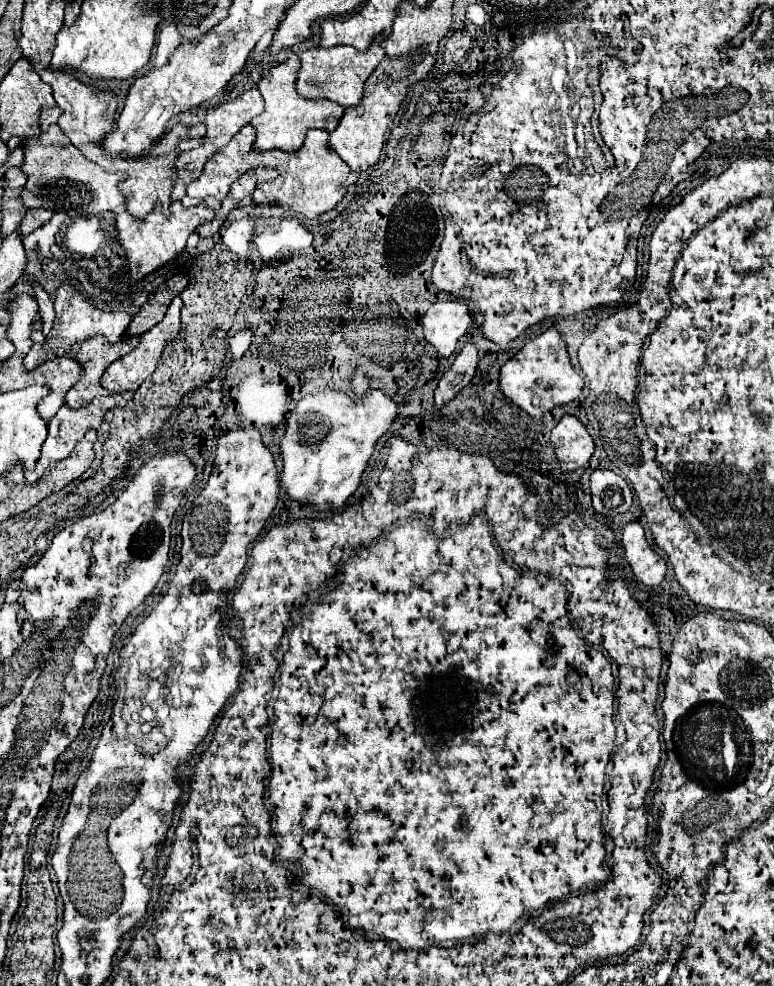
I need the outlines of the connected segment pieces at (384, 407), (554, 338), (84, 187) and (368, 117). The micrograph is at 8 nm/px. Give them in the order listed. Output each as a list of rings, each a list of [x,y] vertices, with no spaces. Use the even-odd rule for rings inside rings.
[[[379,389],[359,399],[343,391],[323,391],[303,397],[295,413],[287,419],[287,431],[281,441],[281,485],[287,489],[289,497],[319,509],[341,507],[359,487],[375,443],[397,419],[397,411],[399,405]]]
[[[551,327],[537,339],[529,341],[523,349],[519,349],[517,355],[501,367],[499,387],[505,393],[505,397],[517,403],[525,413],[529,413],[531,417],[543,417],[545,411],[575,401],[581,395],[583,379],[575,373],[559,331]]]
[[[59,107],[41,109],[39,113],[39,137],[11,137],[7,145],[23,147],[23,165],[21,171],[27,175],[27,183],[19,195],[25,209],[39,209],[41,205],[59,205],[63,213],[75,215],[97,215],[103,211],[115,211],[123,207],[123,195],[117,189],[117,183],[125,177],[123,173],[107,173],[97,163],[87,161],[83,153],[71,145],[69,137],[57,127],[57,117],[61,115]]]
[[[431,55],[425,57],[417,65],[403,63],[403,61],[393,63],[393,59],[385,57],[379,63],[379,67],[371,73],[371,77],[365,81],[365,95],[363,95],[361,103],[347,109],[341,123],[337,125],[337,129],[329,135],[329,149],[333,153],[337,153],[349,167],[353,167],[351,171],[355,171],[355,173],[365,171],[371,165],[375,165],[381,155],[385,135],[391,129],[409,89],[413,89],[413,85],[423,85],[429,77],[431,77]]]

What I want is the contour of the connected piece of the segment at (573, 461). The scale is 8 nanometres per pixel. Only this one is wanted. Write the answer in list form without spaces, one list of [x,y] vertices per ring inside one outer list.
[[[573,415],[561,417],[561,421],[551,431],[551,443],[563,471],[575,471],[579,467],[585,467],[595,449],[585,425]]]

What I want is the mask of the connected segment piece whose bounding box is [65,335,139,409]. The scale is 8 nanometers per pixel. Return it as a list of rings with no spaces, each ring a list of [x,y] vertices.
[[[101,335],[89,339],[89,341],[77,343],[67,353],[67,357],[79,361],[79,365],[81,365],[81,379],[67,391],[65,407],[79,409],[79,407],[91,403],[95,397],[101,397],[105,393],[109,393],[109,391],[105,391],[101,387],[103,371],[113,361],[117,361],[119,357],[131,353],[131,349],[135,349],[137,343],[139,343],[139,339],[131,337],[131,339],[123,339],[123,341],[115,343],[115,345],[111,345]]]

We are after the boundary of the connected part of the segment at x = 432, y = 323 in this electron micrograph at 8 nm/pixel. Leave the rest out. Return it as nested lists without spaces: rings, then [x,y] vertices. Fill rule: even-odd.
[[[439,301],[429,307],[423,317],[425,339],[437,349],[441,357],[449,357],[457,341],[473,325],[473,315],[463,301]]]

